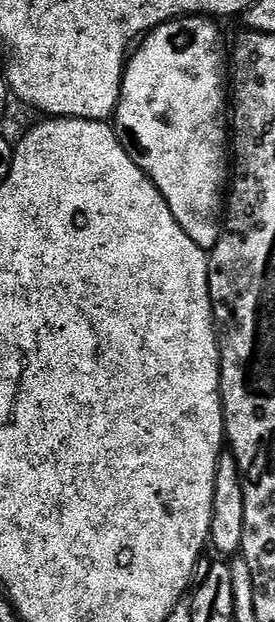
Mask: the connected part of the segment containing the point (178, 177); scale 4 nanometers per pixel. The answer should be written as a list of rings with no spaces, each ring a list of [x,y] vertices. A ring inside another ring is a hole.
[[[179,16],[178,19],[169,20],[167,24],[162,24],[149,33],[133,49],[133,52],[135,51],[134,57],[132,57],[132,52],[129,59],[125,61],[120,98],[112,117],[112,127],[117,132],[118,139],[122,141],[122,144],[128,150],[128,154],[136,162],[136,166],[140,166],[140,170],[144,170],[146,177],[158,187],[160,194],[168,202],[176,222],[184,230],[184,234],[188,234],[188,238],[192,238],[192,242],[196,242],[196,246],[207,250],[213,250],[222,237],[224,231],[224,197],[228,192],[228,64],[227,61],[226,64],[222,61],[222,36],[218,33],[218,28],[214,24],[217,23],[205,16]]]

